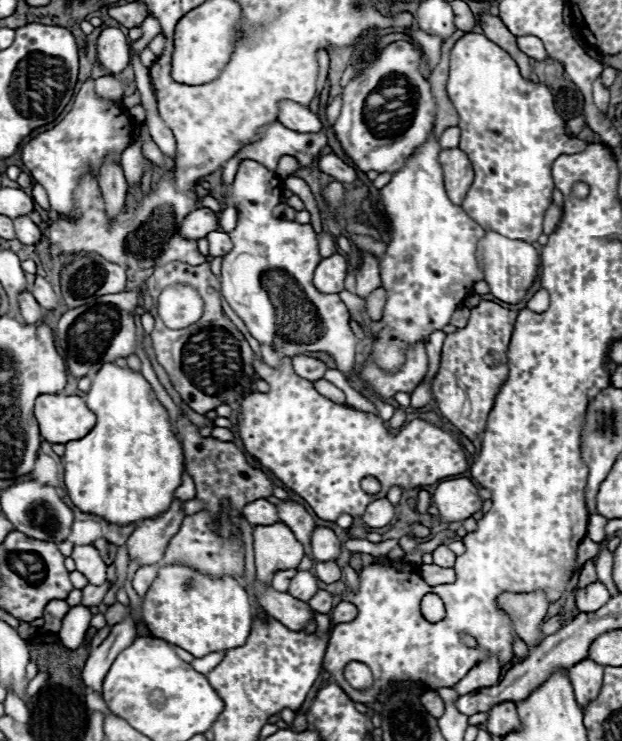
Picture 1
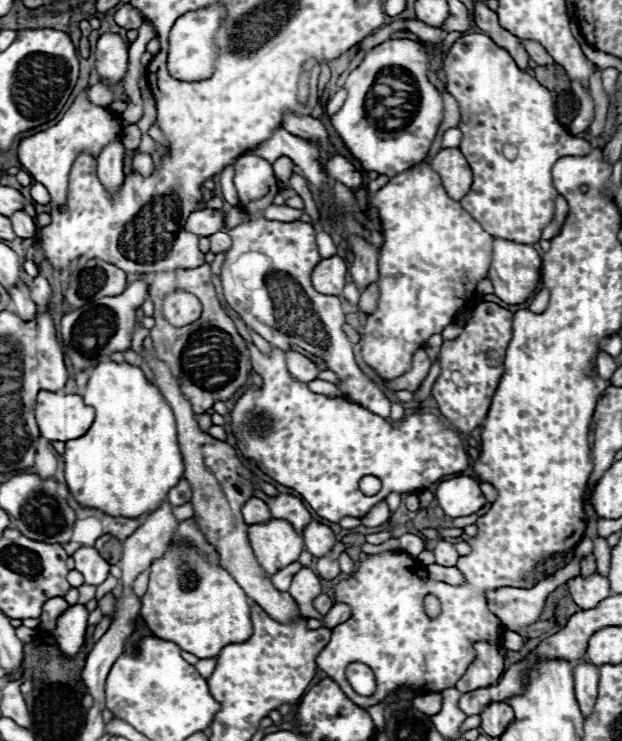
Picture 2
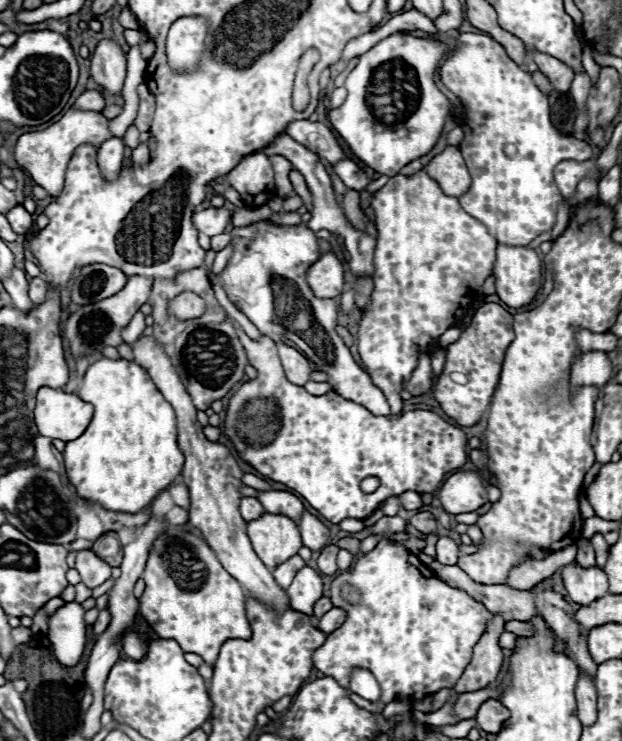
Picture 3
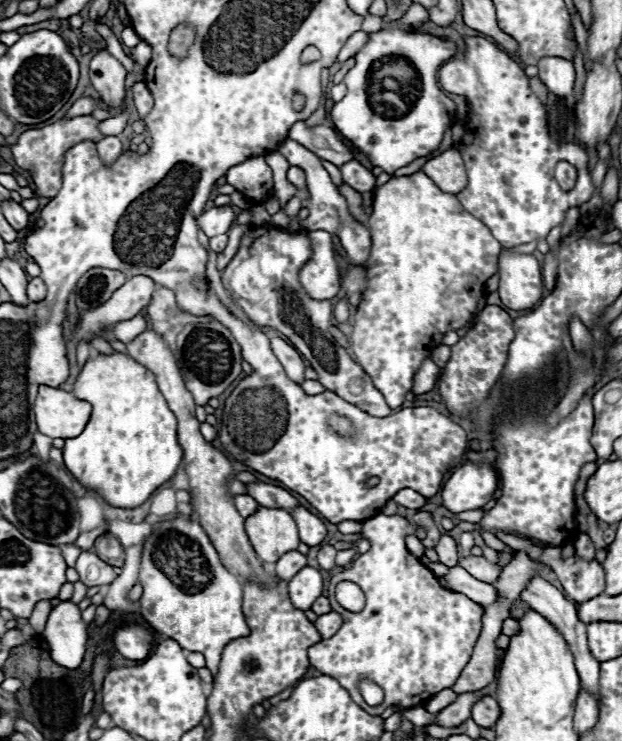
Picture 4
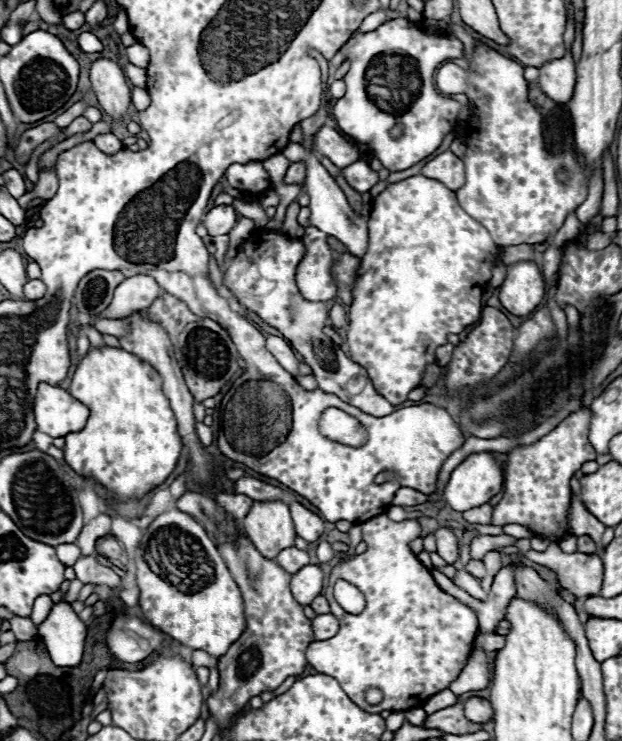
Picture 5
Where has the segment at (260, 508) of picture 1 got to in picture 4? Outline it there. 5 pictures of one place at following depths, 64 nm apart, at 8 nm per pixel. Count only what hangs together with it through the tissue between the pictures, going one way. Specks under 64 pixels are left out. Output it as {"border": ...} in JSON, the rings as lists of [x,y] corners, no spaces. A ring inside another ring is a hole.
{"border":[[[242,494],[242,496],[234,496],[234,504],[236,504],[238,512],[240,512],[244,518],[256,514],[256,510],[260,508],[258,502],[256,502],[252,496],[246,496],[246,494]]]}

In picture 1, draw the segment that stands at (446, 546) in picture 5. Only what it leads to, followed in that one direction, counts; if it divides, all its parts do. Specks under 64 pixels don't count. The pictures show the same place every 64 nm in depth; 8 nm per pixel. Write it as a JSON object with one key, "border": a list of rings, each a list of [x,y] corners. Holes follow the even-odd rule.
{"border":[[[438,546],[434,552],[432,552],[432,556],[434,556],[434,564],[436,566],[442,566],[442,568],[452,568],[454,566],[454,560],[456,560],[456,556],[448,550],[448,546]]]}

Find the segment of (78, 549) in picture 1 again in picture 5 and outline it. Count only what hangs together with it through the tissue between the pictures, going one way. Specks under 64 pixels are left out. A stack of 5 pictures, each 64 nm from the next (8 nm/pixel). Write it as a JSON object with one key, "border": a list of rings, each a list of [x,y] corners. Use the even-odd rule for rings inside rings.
{"border":[[[80,556],[78,562],[74,564],[76,570],[76,578],[84,584],[104,584],[104,586],[118,586],[120,584],[120,576],[108,568],[102,566],[96,556]]]}

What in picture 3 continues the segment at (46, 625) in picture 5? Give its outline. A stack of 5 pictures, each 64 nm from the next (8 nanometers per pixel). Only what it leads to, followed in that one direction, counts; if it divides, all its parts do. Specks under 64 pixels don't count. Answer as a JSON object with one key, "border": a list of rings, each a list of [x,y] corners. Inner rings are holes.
{"border":[[[68,602],[54,612],[48,622],[48,638],[60,664],[74,666],[86,644],[84,608],[78,602]]]}

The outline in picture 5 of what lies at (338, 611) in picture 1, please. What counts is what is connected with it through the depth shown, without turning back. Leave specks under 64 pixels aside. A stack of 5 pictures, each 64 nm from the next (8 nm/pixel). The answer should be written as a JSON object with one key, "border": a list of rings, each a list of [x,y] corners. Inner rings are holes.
{"border":[[[320,614],[312,620],[312,630],[314,630],[314,636],[316,640],[328,640],[332,638],[336,632],[338,632],[340,624],[338,624],[338,618],[332,616],[332,614]]]}

